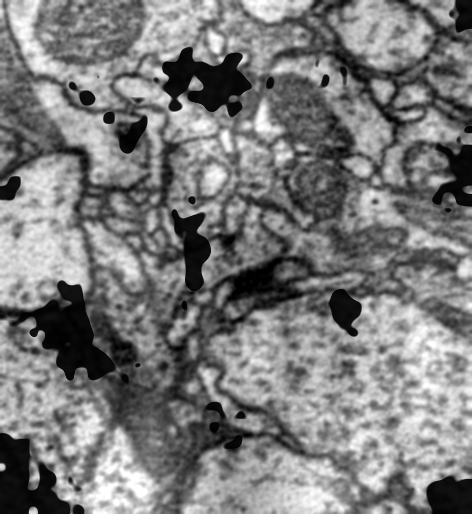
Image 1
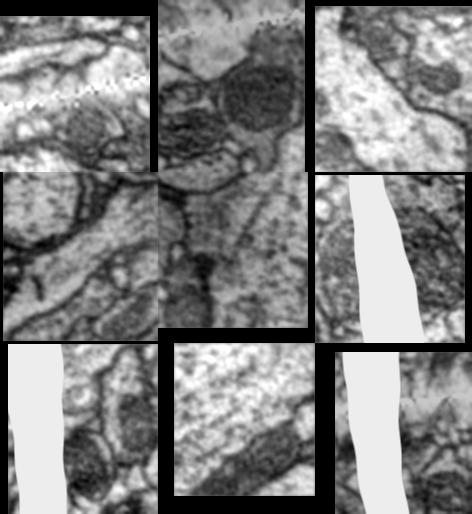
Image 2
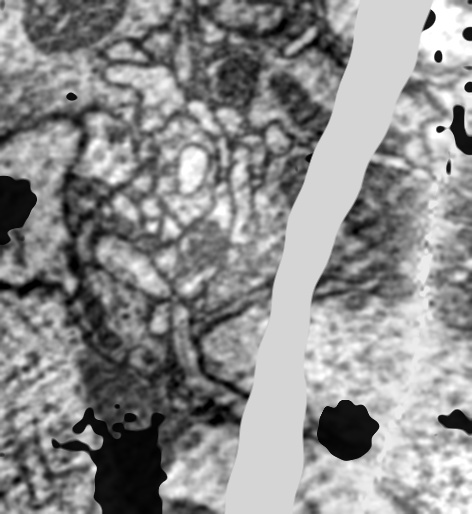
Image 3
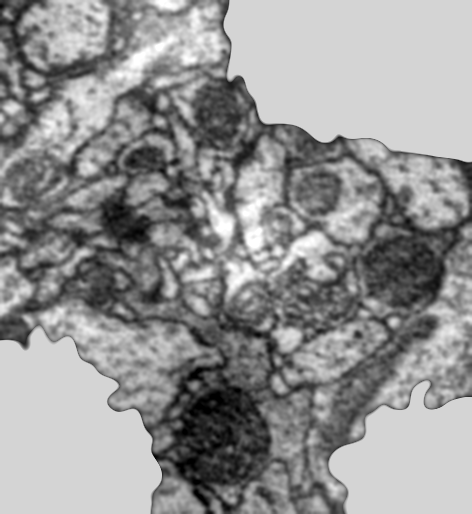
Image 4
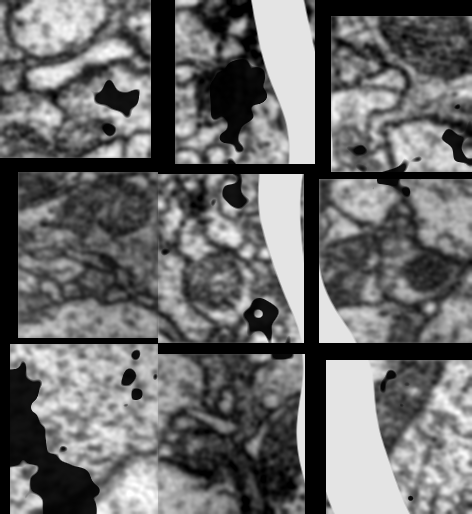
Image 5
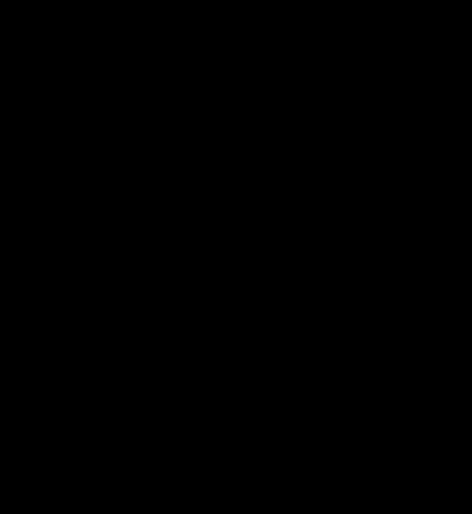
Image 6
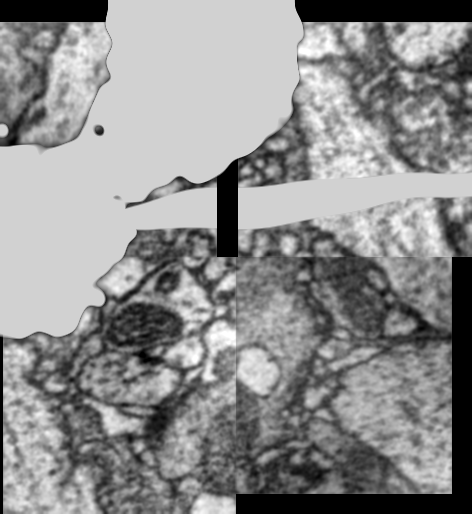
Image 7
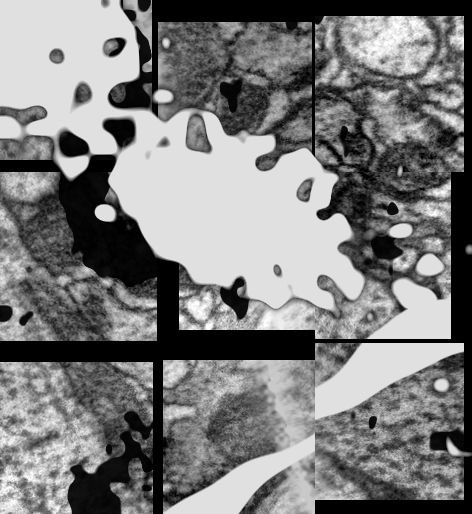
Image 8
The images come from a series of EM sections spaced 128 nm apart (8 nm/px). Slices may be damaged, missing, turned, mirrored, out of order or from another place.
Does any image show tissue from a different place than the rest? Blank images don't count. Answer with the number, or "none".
none

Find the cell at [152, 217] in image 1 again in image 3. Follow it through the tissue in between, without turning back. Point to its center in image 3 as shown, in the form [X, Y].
[150, 208]

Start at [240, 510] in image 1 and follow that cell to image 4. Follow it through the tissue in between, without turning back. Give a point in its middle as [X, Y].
[159, 506]

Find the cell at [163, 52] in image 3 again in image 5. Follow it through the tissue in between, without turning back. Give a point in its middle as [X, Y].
[351, 65]

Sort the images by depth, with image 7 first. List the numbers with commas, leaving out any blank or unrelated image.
7, 2, 4, 8, 5, 3, 1

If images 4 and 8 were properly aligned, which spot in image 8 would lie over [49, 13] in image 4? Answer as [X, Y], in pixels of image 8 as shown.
[410, 22]

